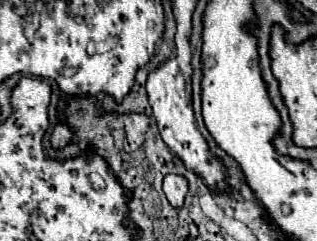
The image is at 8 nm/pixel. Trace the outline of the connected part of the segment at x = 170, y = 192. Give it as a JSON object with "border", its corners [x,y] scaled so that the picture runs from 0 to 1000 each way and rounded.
{"border":[[[539,718],[514,743],[514,793],[521,793],[521,809],[527,809],[527,826],[546,859],[577,851],[577,826],[590,809],[590,776],[596,768],[590,768],[590,743],[577,726],[546,726]]]}

